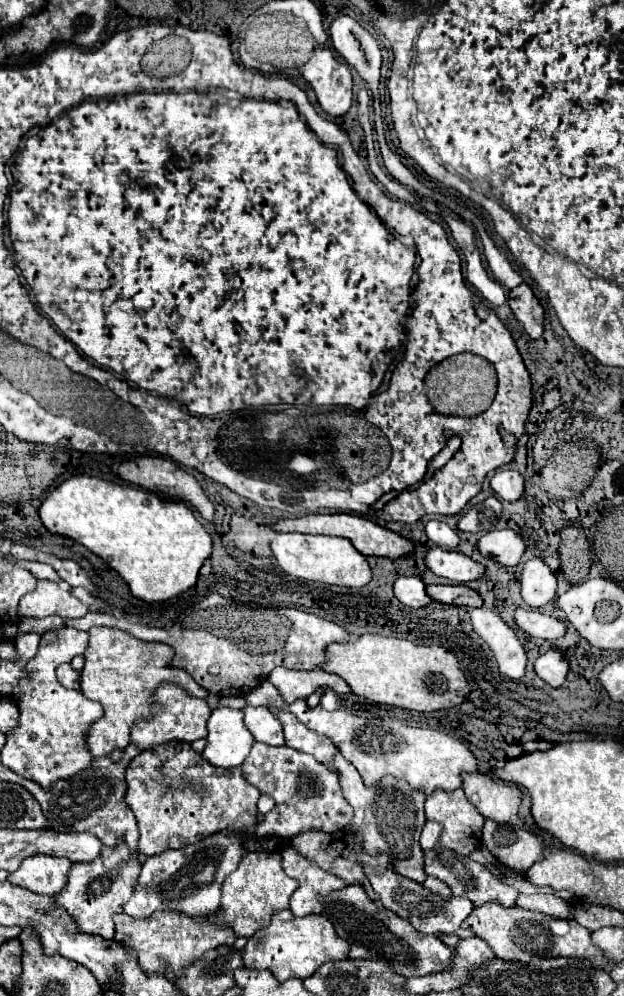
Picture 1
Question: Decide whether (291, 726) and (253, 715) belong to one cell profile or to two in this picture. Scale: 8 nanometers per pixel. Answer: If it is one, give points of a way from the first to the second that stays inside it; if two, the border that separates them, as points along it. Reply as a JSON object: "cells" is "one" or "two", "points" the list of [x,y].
{"cells":"two","points":[[268,707],[270,709],[270,712],[274,716],[276,716],[277,721],[280,721],[281,727],[283,728],[285,745]]}

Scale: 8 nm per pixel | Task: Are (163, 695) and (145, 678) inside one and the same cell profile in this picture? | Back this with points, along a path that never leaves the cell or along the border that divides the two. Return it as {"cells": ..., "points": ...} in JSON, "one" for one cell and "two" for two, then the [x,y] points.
{"cells":"two","points":[[146,717],[149,716],[152,694],[161,681],[172,681],[191,693]]}

